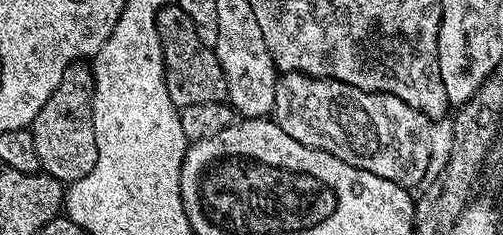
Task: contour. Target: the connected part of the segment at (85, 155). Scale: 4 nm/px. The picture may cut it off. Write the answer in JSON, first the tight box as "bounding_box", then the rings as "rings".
{"bounding_box":[31,66,97,182],"rings":[[[74,66],[65,71],[59,86],[55,86],[55,94],[47,98],[43,110],[39,110],[31,125],[41,171],[62,182],[72,182],[91,174],[97,161],[91,72],[88,67],[81,67],[85,66]]]}

